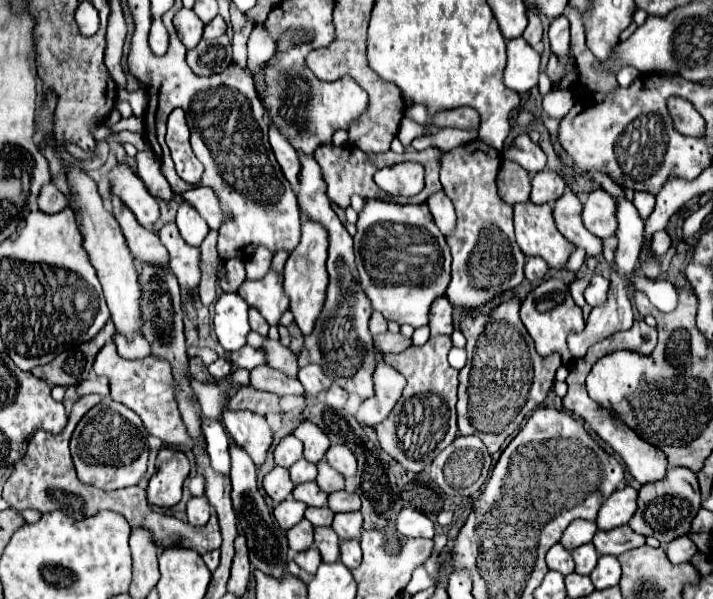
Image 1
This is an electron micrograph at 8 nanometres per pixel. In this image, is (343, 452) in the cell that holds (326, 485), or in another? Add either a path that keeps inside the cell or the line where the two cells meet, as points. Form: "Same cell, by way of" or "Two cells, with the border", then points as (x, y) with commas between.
Two cells, with the border (324, 459), (327, 459), (327, 462), (346, 481)

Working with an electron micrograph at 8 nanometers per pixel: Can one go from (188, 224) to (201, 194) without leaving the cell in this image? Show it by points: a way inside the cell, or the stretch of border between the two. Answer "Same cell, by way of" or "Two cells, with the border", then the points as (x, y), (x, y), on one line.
Two cells, with the border (182, 201), (187, 202), (187, 204), (190, 204), (199, 212), (210, 230)

